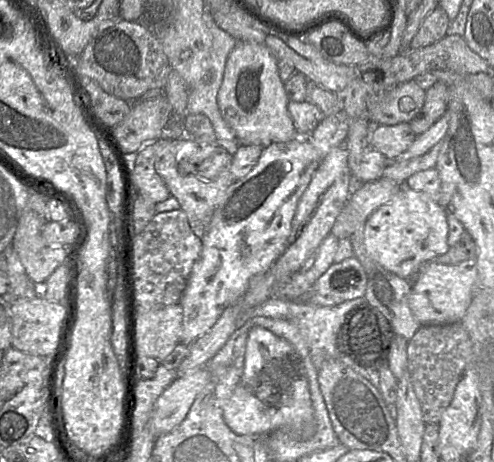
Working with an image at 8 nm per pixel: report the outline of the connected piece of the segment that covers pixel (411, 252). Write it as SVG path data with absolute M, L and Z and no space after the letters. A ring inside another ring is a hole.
M405 185L391 199L375 210L364 224L364 244L368 255L387 271L400 278L408 278L419 272L423 265L446 253L448 245L448 220L444 208L424 192L412 190Z

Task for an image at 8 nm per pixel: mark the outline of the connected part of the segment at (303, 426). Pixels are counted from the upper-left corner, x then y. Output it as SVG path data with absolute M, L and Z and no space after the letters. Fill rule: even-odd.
M262 327L249 330L242 378L225 406L224 420L238 435L262 437L283 429L299 439L309 439L315 434L304 361L290 342Z

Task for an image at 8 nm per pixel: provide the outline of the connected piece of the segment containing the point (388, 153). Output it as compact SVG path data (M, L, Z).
M408 123L375 125L370 134L369 144L388 160L393 160L405 152L416 137Z

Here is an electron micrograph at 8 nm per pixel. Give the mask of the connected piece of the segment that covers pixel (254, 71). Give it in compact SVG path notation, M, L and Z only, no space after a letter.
M238 41L227 59L218 93L221 114L235 132L238 143L266 148L273 143L286 143L298 138L288 111L289 101L285 82L279 76L278 58L264 45Z

